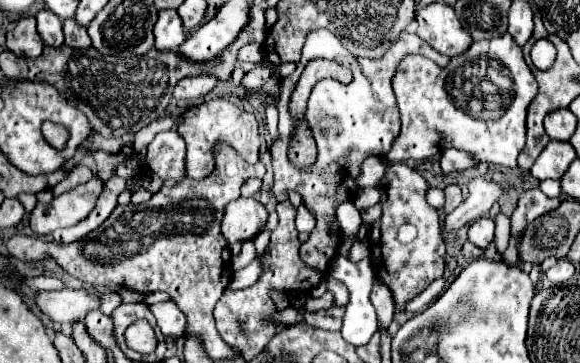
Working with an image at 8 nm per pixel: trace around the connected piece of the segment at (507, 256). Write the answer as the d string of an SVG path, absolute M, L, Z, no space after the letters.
M531 189L531 191L523 191L519 195L519 203L511 215L511 237L509 237L509 247L503 251L503 259L507 263L513 263L513 265L519 265L523 271L529 271L529 263L523 263L519 259L519 239L521 239L521 233L525 231L525 223L529 221L535 221L537 217L549 213L551 209L557 209L559 205L559 199L549 199L543 191L539 189Z

